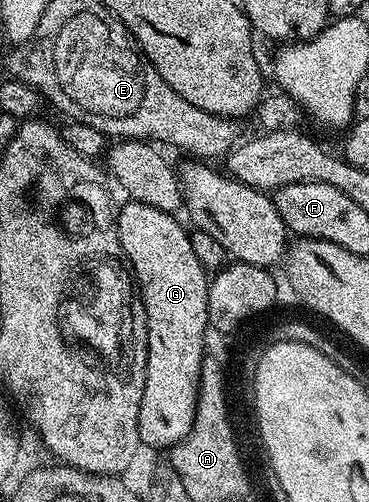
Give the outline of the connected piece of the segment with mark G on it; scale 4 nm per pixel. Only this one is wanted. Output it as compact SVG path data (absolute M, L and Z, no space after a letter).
M128 201L125 207L119 208L117 217L118 237L124 250L124 258L131 267L131 274L136 277L140 286L138 298L144 303L144 312L148 322L148 364L144 392L140 402L140 441L145 448L165 447L171 449L184 440L194 425L196 398L200 384L200 370L206 354L203 334L208 328L208 285L209 272L194 257L192 236L182 224L176 220L175 214L154 209L139 201Z

